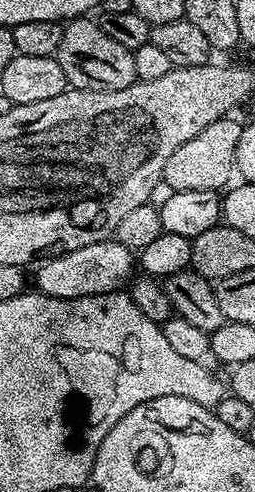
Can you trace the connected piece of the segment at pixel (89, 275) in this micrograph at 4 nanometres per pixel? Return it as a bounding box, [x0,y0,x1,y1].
[35,240,134,298]

